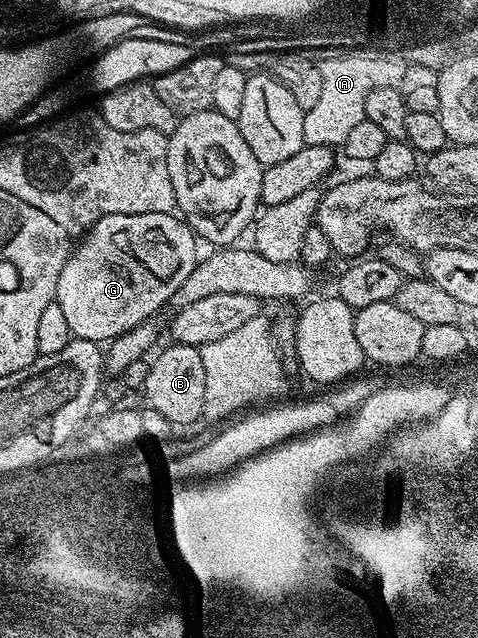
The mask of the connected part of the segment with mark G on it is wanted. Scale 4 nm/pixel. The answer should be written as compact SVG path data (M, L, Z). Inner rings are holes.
M141 213L140 215L104 215L75 244L64 263L58 280L56 298L71 334L80 341L109 343L132 331L140 323L151 320L160 309L165 310L172 295L200 260L199 238L193 229L174 213Z

